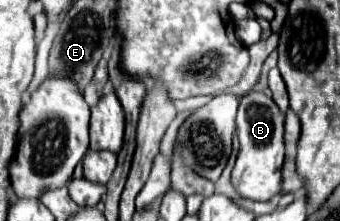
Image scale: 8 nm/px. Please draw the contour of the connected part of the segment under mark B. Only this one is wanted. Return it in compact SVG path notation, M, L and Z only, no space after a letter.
M255 91L241 97L237 111L237 135L241 151L237 155L237 163L231 175L231 181L241 197L253 201L269 201L281 191L281 167L285 157L283 133L285 133L285 115L279 111L279 107L271 97Z

